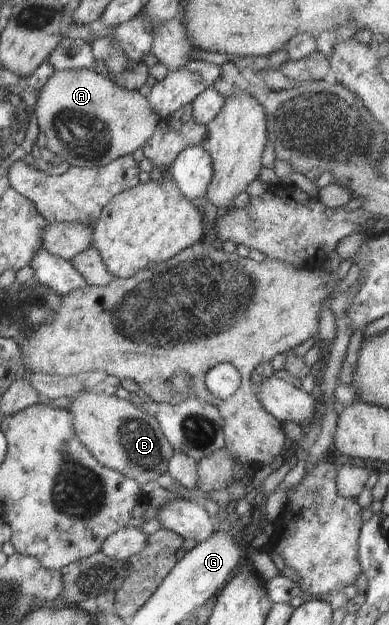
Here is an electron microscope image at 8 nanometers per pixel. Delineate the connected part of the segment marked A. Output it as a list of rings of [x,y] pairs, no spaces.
[[[85,69],[53,72],[41,89],[35,116],[40,131],[47,137],[48,149],[58,154],[62,161],[81,168],[97,168],[122,156],[131,155],[151,138],[160,121],[157,111],[139,91],[116,86],[111,79]]]

